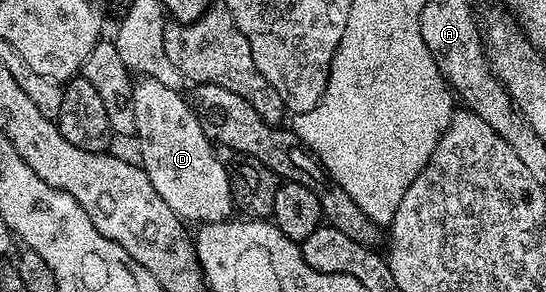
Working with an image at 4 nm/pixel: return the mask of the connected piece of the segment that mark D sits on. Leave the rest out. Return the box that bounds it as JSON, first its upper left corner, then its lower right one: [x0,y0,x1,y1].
[132,76,233,225]

